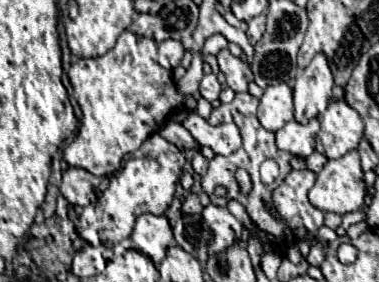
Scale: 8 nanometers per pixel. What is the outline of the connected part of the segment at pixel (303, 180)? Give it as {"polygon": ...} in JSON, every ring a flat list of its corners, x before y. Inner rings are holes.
{"polygon":[[291,171,272,193,273,205,283,214,285,223,291,229,305,225,309,231,315,231,323,225,325,213,321,209,315,209,307,199,307,191,313,187,313,183,313,171]]}

